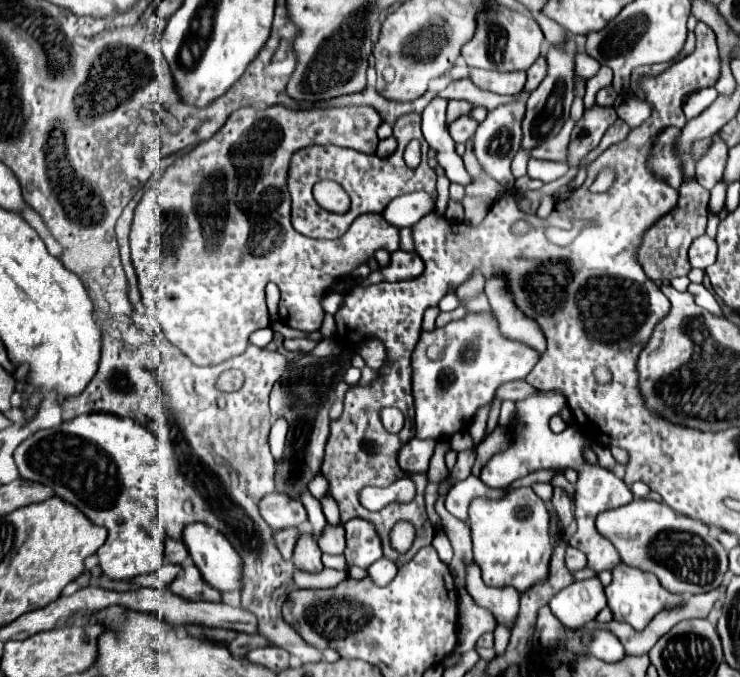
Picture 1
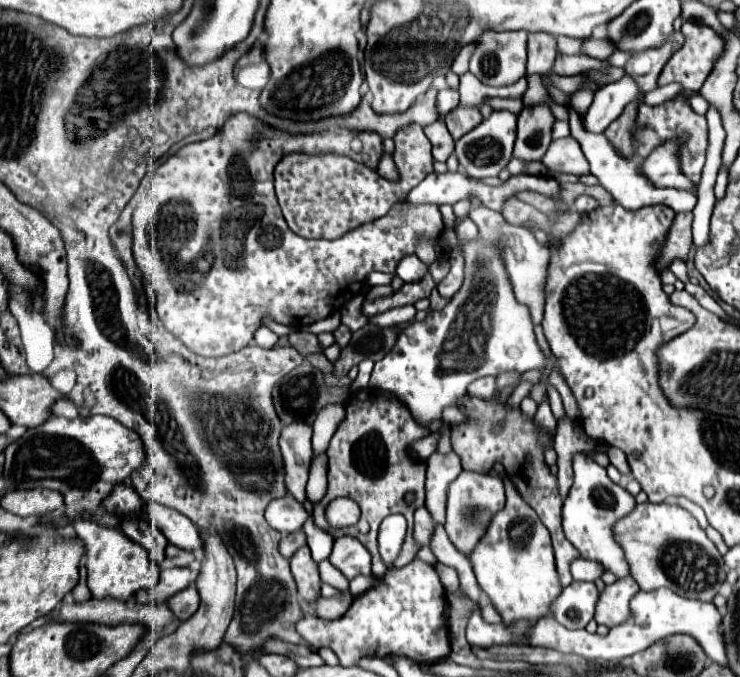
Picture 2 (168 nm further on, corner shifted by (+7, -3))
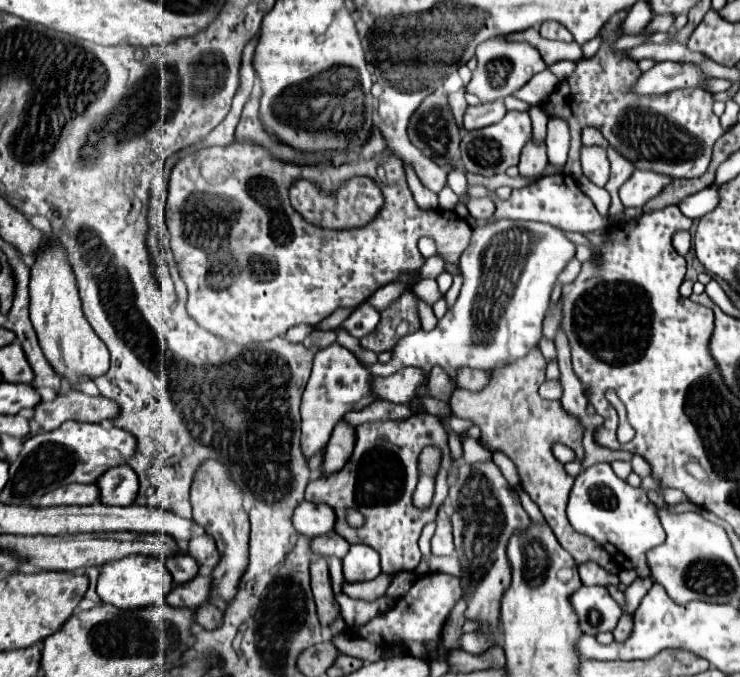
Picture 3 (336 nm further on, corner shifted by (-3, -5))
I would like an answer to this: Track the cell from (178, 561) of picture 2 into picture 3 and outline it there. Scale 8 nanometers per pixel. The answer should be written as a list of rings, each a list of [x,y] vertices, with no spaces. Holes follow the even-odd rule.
[[[203,534],[199,538],[191,538],[189,540],[189,554],[197,560],[199,566],[209,566],[209,568],[215,568],[221,560],[215,540],[209,534]]]

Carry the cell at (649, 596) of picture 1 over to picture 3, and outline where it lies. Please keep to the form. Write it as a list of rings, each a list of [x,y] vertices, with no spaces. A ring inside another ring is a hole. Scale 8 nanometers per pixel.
[[[637,578],[627,590],[625,590],[625,598],[627,598],[627,606],[623,612],[627,614],[633,614],[635,608],[639,606],[639,602],[643,600],[645,592],[649,592],[649,588],[653,586],[653,580],[651,578]]]

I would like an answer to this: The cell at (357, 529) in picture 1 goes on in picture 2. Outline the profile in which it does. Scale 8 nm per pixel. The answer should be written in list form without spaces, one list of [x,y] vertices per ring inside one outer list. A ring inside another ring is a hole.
[[[341,536],[341,538],[337,538],[329,560],[349,580],[355,578],[355,576],[359,576],[359,574],[365,574],[365,576],[371,574],[371,554],[353,536]]]

